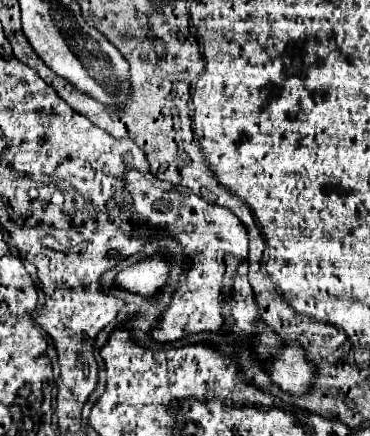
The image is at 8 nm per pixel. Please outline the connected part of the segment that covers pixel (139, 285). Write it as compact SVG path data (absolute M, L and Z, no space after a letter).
M158 253L150 259L144 259L116 275L116 285L122 289L128 289L132 293L138 293L146 299L154 299L154 295L160 291L162 285L166 285L170 273L168 259Z

